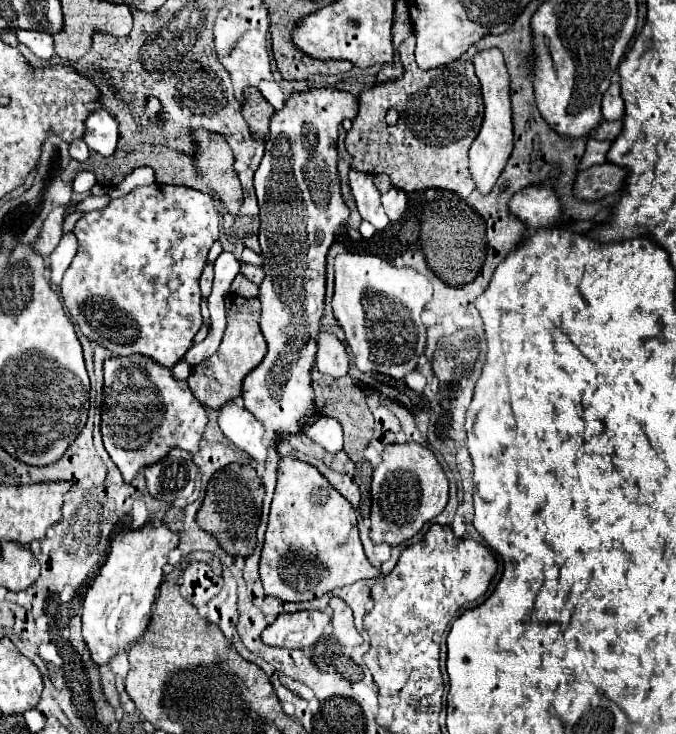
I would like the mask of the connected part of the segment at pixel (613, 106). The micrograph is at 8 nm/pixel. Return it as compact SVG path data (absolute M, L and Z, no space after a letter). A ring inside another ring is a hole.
M613 83L603 95L603 117L607 121L615 121L615 119L621 119L623 113L625 113L625 105L621 99L619 83Z

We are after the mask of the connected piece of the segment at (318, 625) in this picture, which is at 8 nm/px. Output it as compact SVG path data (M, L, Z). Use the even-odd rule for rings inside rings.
M299 611L299 613L281 613L261 635L263 643L271 647L285 649L305 649L317 643L329 625L331 617L323 611Z

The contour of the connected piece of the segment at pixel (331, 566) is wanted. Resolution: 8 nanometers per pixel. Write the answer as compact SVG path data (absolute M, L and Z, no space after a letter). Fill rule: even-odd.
M279 455L277 489L271 503L269 525L267 525L261 561L259 561L259 573L265 593L283 601L311 601L331 593L337 587L345 587L355 581L373 579L381 575L381 571L373 567L367 555L363 553L363 545L357 529L357 515L351 503L343 499L343 495L317 471L317 467L299 461L291 455L285 457Z

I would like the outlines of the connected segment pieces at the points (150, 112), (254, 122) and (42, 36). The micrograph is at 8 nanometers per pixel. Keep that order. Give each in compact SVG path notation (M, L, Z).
M147 97L147 101L145 101L145 113L147 113L147 117L153 121L153 123L161 123L159 121L159 113L163 111L163 105L159 103L159 99L155 99L155 97Z
M247 87L243 91L243 107L241 107L241 115L245 117L253 139L265 139L265 135L269 133L269 121L275 115L275 109L265 101L265 97L255 89L255 87Z
M17 29L15 35L17 35L19 43L23 43L25 47L29 47L33 51L35 57L47 61L53 55L53 39L49 33L31 31L31 29Z

